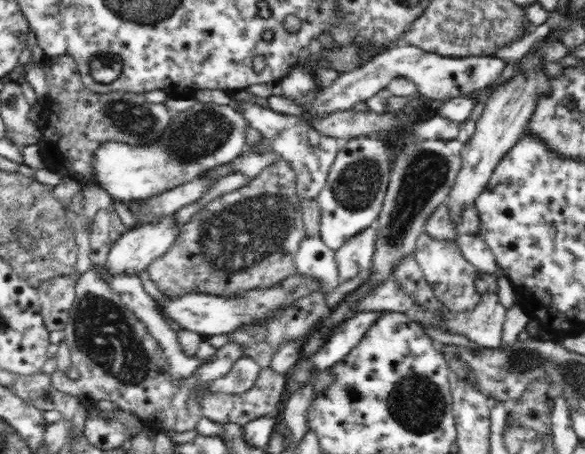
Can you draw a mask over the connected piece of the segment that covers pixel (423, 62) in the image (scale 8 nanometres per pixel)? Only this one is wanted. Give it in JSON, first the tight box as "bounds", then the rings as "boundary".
{"bounds":[305,44,505,118],"boundary":[[[400,44],[394,48],[371,57],[367,63],[341,73],[333,83],[323,88],[316,95],[313,102],[305,106],[310,117],[321,118],[338,110],[351,109],[358,102],[365,102],[383,90],[397,76],[404,76],[412,80],[421,95],[433,100],[447,100],[449,98],[465,96],[470,92],[477,92],[483,88],[495,85],[505,68],[503,59],[491,56],[448,57],[427,52],[419,47]]]}

